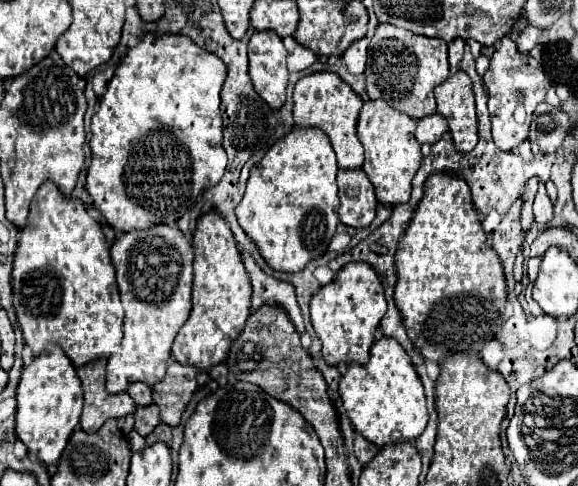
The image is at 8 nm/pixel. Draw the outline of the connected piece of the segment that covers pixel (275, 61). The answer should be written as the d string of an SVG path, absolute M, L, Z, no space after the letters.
M253 33L249 41L249 77L253 89L271 109L283 107L287 87L287 49L277 33Z

